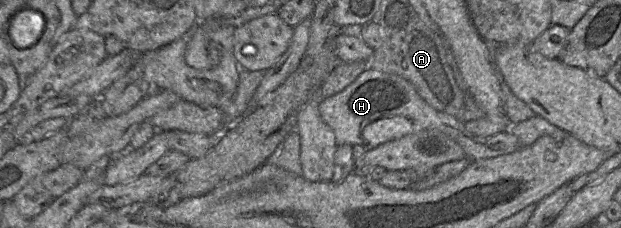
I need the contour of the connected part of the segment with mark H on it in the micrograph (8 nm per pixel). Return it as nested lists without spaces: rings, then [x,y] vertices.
[[[370,68],[362,72],[345,89],[322,100],[319,112],[323,121],[334,132],[337,146],[360,145],[368,151],[423,129],[437,129],[454,139],[470,160],[494,158],[515,152],[522,147],[509,129],[487,137],[469,133],[462,121],[431,107],[403,77]]]

